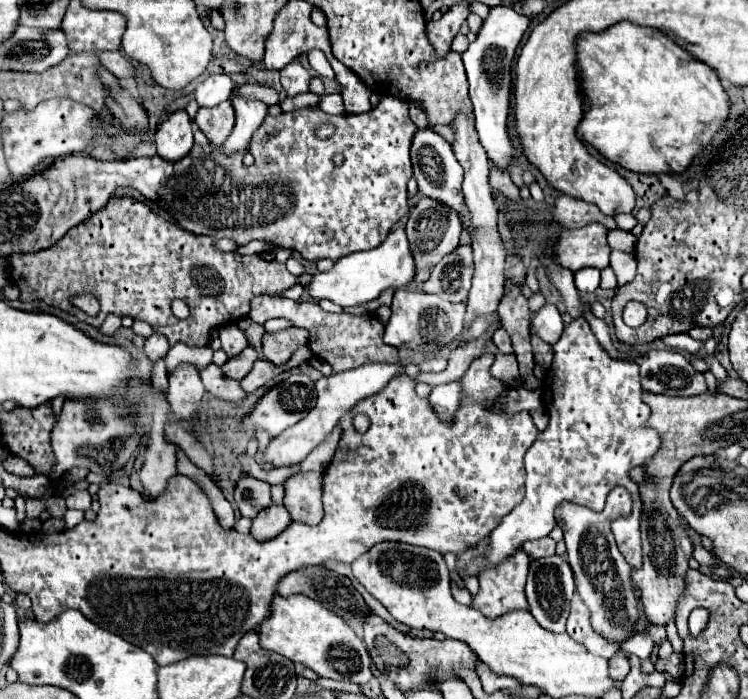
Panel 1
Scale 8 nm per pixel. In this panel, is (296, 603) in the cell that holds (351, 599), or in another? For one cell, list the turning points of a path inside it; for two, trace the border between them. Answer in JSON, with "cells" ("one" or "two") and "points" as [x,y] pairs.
{"cells":"two","points":[[276,593],[281,596],[304,594],[320,602],[327,610],[331,610],[331,612],[340,616],[346,623],[351,624]]}

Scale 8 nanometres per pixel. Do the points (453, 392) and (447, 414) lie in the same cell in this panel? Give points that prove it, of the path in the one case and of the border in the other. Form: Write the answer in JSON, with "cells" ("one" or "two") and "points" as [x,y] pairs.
{"cells":"one","points":[[448,414]]}

